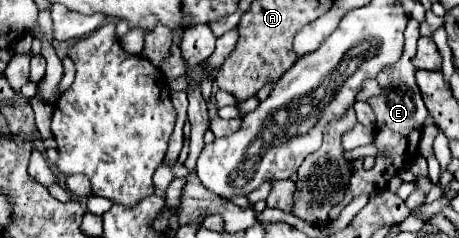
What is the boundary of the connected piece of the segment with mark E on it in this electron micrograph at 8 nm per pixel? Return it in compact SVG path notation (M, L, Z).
M409 18L409 24L405 28L405 46L403 46L403 54L401 58L383 68L379 74L377 74L377 84L381 88L381 94L375 96L375 98L369 98L369 106L373 108L375 112L375 118L377 118L377 126L375 126L375 132L377 132L377 140L375 140L375 146L385 154L385 156L379 156L373 170L353 170L351 178L349 178L349 186L347 186L347 192L343 194L343 200L335 204L335 208L331 208L329 212L329 218L331 220L337 220L341 208L345 204L351 202L351 198L359 196L359 194L375 194L377 190L385 190L387 188L387 182L391 180L391 176L397 174L397 170L405 164L405 162L411 162L419 148L419 138L421 138L421 130L423 130L423 122L425 122L425 116L429 114L425 104L423 104L423 98L421 98L421 92L419 92L419 86L415 82L415 66L413 66L413 56L415 56L415 46L417 46L417 40L419 40L419 22Z

